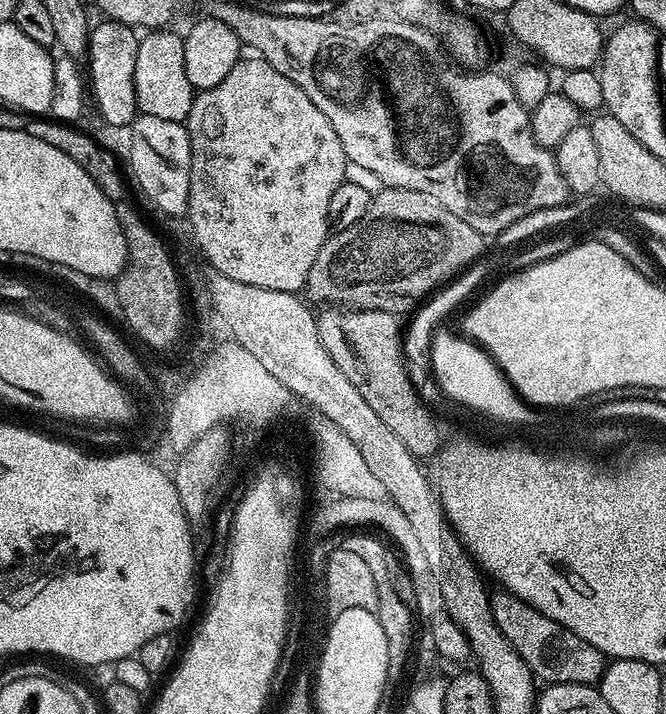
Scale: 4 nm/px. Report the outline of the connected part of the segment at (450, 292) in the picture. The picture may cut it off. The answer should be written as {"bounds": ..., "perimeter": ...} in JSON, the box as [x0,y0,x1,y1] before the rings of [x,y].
{"bounds":[403,263,486,406],"perimeter":[[[473,263],[460,275],[450,280],[446,285],[437,289],[412,315],[411,322],[406,326],[403,335],[403,350],[405,363],[407,364],[408,377],[415,392],[425,404],[434,406],[441,397],[440,385],[436,383],[431,364],[432,339],[435,336],[438,325],[464,298],[468,297],[485,278],[486,272],[481,268],[481,263]]]}

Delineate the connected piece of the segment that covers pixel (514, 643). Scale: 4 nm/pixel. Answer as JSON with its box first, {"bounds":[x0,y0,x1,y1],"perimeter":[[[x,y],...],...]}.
{"bounds":[490,590,606,685],"perimeter":[[[496,590],[490,596],[492,617],[498,630],[510,642],[510,646],[524,659],[533,677],[545,685],[550,684],[591,684],[599,681],[606,667],[606,657],[590,642],[578,638],[570,629],[563,628],[554,618],[546,618],[522,598],[507,590]]]}

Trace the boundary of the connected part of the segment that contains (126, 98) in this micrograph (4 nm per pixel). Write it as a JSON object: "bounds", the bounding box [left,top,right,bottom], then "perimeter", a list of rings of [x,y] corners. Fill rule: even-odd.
{"bounds":[86,19,140,129],"perimeter":[[[101,19],[101,24],[88,34],[86,76],[90,81],[90,96],[96,99],[100,116],[112,128],[127,129],[138,115],[134,90],[134,62],[138,54],[140,36],[137,29],[116,20]]]}

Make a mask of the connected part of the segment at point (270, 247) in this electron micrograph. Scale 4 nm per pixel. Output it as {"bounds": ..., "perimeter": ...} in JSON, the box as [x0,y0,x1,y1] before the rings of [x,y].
{"bounds":[186,58,348,294],"perimeter":[[[241,58],[237,64],[218,82],[218,86],[197,91],[192,98],[190,114],[186,121],[188,136],[192,139],[192,169],[190,170],[190,198],[186,220],[192,223],[192,232],[196,235],[196,244],[204,251],[204,256],[216,267],[215,271],[226,278],[234,278],[234,282],[246,282],[250,286],[262,286],[266,290],[282,290],[293,294],[299,293],[308,283],[308,275],[314,266],[314,258],[327,242],[330,229],[328,211],[330,197],[340,184],[345,183],[344,171],[348,165],[348,155],[342,150],[342,142],[338,142],[338,134],[334,134],[334,126],[330,126],[330,118],[318,110],[314,102],[306,96],[297,84],[274,70],[265,60],[259,58]]]}

